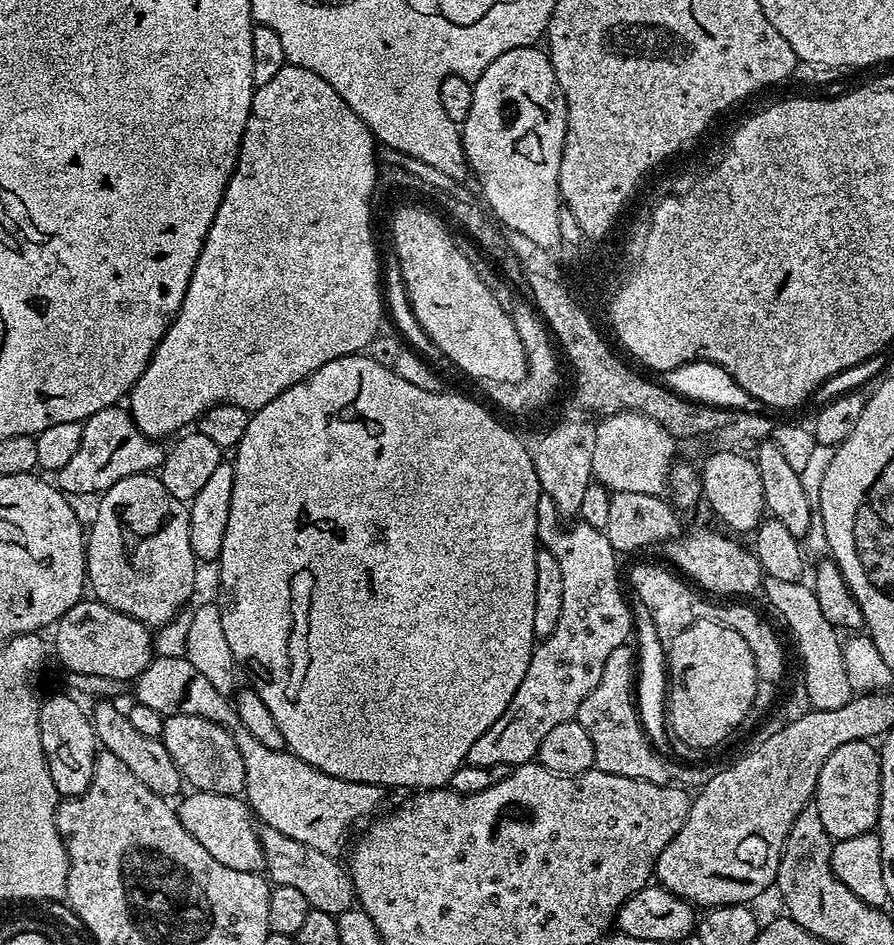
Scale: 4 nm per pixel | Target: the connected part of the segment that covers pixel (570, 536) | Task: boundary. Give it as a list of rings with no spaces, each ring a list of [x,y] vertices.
[[[547,494],[538,498],[538,506],[534,510],[534,535],[554,558],[562,566],[562,614],[558,614],[558,626],[554,634],[550,634],[544,640],[539,641],[532,649],[530,666],[526,666],[526,675],[522,677],[518,690],[514,690],[514,698],[510,698],[510,706],[502,710],[502,718],[470,746],[470,754],[467,763],[474,766],[490,768],[502,763],[512,765],[530,764],[539,757],[542,738],[554,730],[554,726],[562,726],[562,722],[574,720],[578,714],[578,706],[598,686],[598,678],[602,678],[602,669],[606,666],[606,658],[610,658],[613,650],[618,646],[629,643],[628,635],[632,632],[632,612],[624,601],[624,592],[620,589],[622,584],[622,572],[616,569],[618,553],[610,542],[607,531],[603,528],[595,528],[583,522],[572,522],[567,528],[560,511],[554,506],[554,502]]]

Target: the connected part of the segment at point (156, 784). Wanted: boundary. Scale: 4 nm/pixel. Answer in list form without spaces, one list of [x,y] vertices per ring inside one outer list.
[[[108,700],[98,701],[93,708],[90,708],[90,715],[99,747],[125,763],[130,769],[130,774],[134,774],[134,778],[138,778],[142,786],[150,786],[154,794],[172,798],[172,795],[179,790],[180,784],[182,785],[182,777],[174,758],[170,758],[170,750],[166,750],[163,739],[142,734],[142,730],[134,730],[134,722],[130,722],[127,711]]]

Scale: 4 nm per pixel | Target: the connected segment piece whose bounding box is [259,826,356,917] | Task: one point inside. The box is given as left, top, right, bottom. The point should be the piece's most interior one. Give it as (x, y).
(325, 884)

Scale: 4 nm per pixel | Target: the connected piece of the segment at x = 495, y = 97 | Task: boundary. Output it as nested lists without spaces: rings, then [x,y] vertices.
[[[539,47],[515,48],[502,58],[494,58],[490,66],[474,81],[474,103],[462,125],[464,153],[468,155],[471,175],[480,183],[480,192],[487,211],[508,232],[530,238],[538,250],[556,250],[561,247],[558,232],[560,198],[560,166],[564,149],[566,109],[562,86],[556,84],[554,66],[547,51]]]

